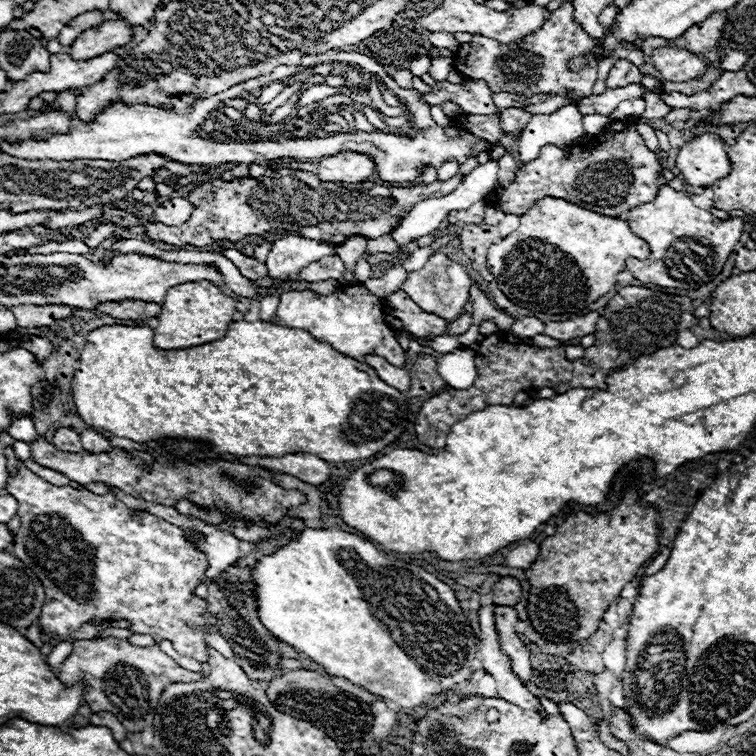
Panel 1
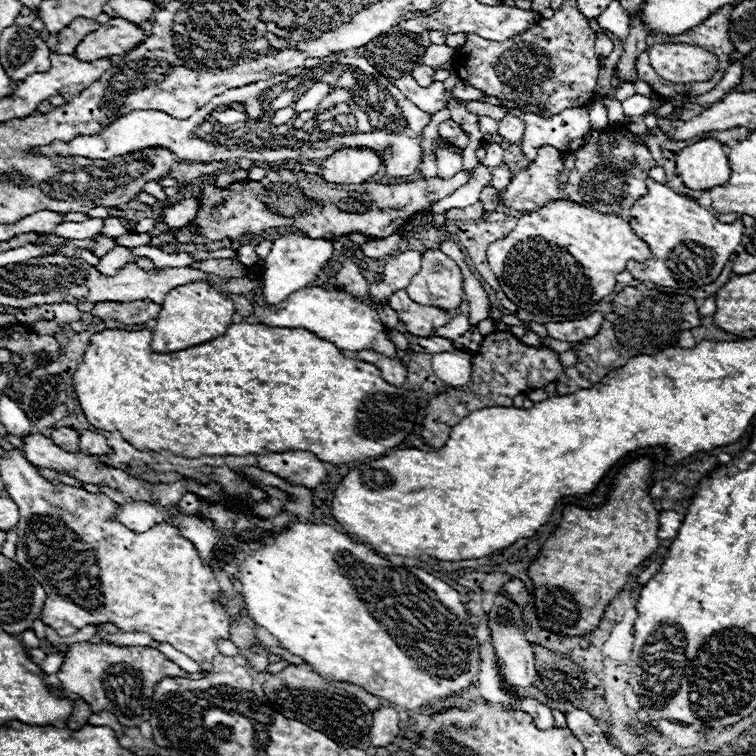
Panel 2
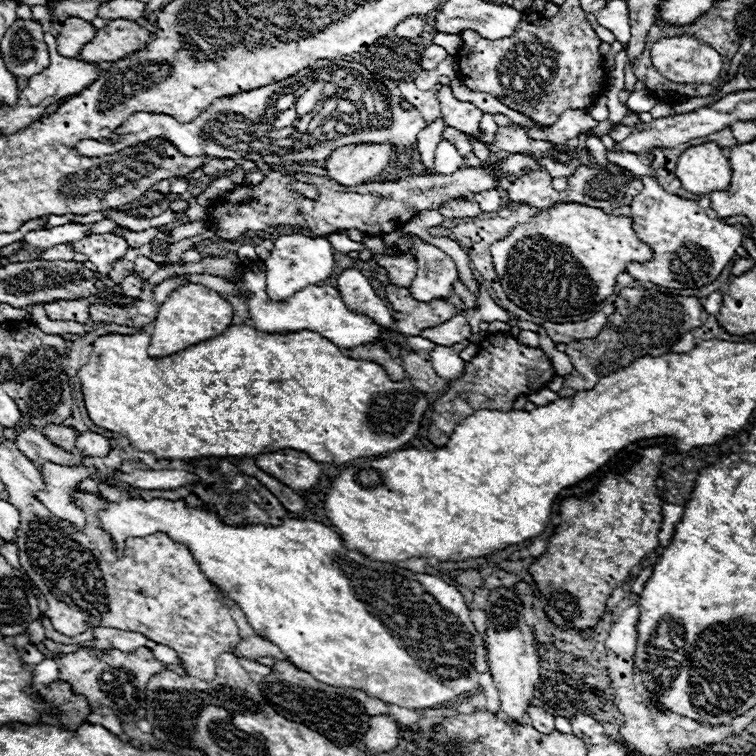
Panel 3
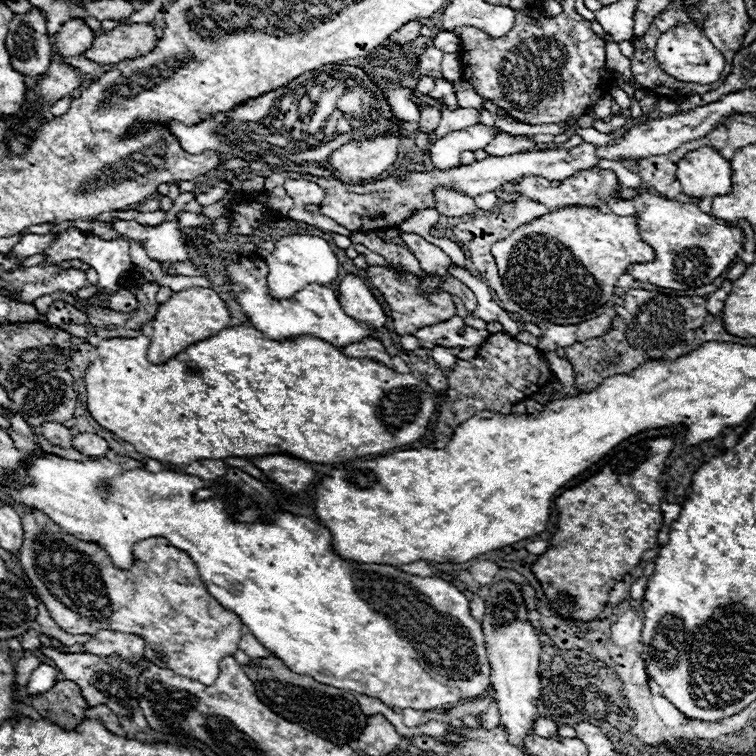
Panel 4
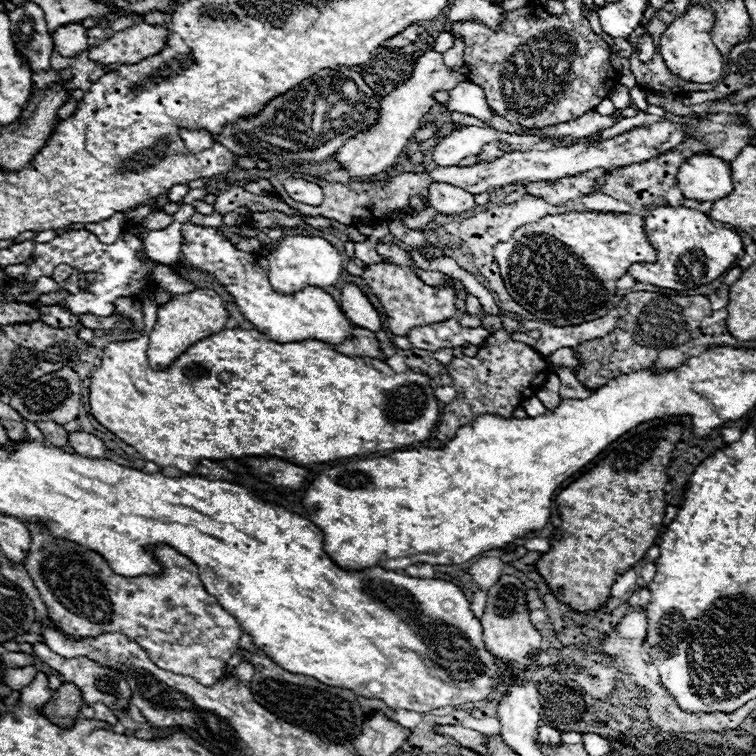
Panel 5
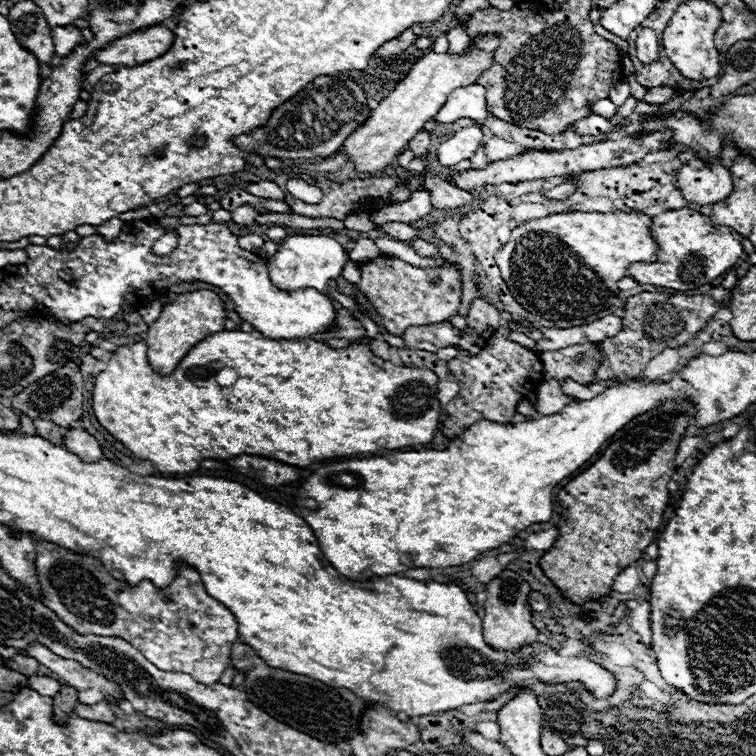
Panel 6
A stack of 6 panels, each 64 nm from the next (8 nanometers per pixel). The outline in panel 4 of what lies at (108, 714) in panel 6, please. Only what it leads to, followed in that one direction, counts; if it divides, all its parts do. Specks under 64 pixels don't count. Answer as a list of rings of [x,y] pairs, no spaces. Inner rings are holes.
[[[104,704],[94,706],[94,708],[88,708],[88,710],[86,710],[86,718],[92,718],[92,720],[102,722],[102,724],[112,732],[112,734],[118,734],[118,730],[120,730],[118,716],[116,716],[110,708],[106,708]]]

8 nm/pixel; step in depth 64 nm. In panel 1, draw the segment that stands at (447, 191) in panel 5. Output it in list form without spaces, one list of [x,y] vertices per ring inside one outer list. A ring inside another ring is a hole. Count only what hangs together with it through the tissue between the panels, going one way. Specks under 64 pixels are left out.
[[[476,202],[476,204],[470,206],[468,210],[450,212],[450,214],[448,214],[448,222],[450,222],[450,224],[456,224],[456,222],[480,224],[480,222],[484,222],[484,210],[486,210],[486,204],[484,204],[484,202]]]

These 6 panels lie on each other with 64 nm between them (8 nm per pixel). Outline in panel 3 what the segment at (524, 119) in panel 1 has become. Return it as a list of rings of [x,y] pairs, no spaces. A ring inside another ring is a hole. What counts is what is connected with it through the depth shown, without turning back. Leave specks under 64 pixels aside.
[[[510,124],[510,126],[500,126],[496,132],[496,142],[488,146],[494,152],[508,152],[508,154],[516,154],[516,152],[528,152],[528,150],[559,150],[559,147],[542,140],[530,140],[526,130],[518,124]]]

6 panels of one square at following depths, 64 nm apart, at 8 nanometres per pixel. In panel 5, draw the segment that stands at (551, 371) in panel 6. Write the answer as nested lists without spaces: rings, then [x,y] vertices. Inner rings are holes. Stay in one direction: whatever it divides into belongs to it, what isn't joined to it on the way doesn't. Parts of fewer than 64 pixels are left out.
[[[560,348],[560,350],[556,350],[556,352],[552,352],[548,356],[548,360],[554,362],[556,366],[568,366],[572,370],[576,370],[576,366],[578,366],[578,358],[572,354],[572,348]]]

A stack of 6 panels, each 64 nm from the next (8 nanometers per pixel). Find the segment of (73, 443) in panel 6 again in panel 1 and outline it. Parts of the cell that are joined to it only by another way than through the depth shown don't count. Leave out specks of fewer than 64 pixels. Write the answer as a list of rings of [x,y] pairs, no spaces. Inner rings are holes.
[[[84,430],[84,432],[80,432],[80,440],[82,440],[82,444],[84,444],[84,450],[88,450],[88,452],[92,452],[92,454],[112,450],[108,438],[104,438],[102,434],[98,434],[98,432],[94,432],[94,430]]]

